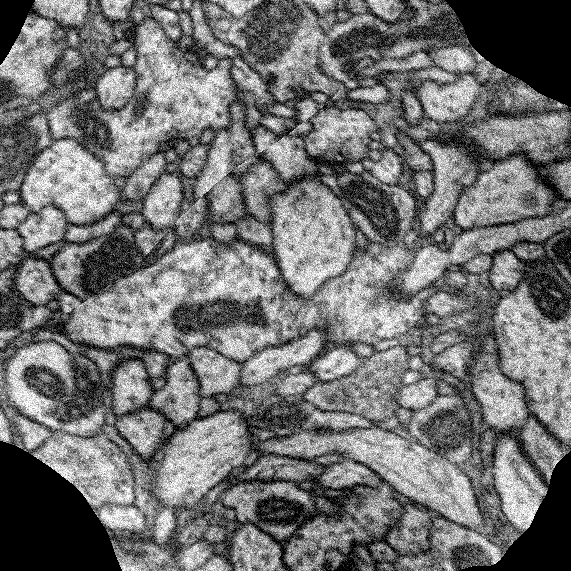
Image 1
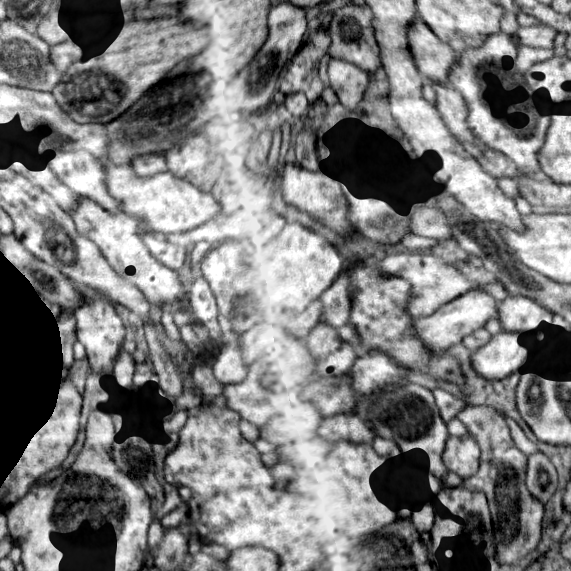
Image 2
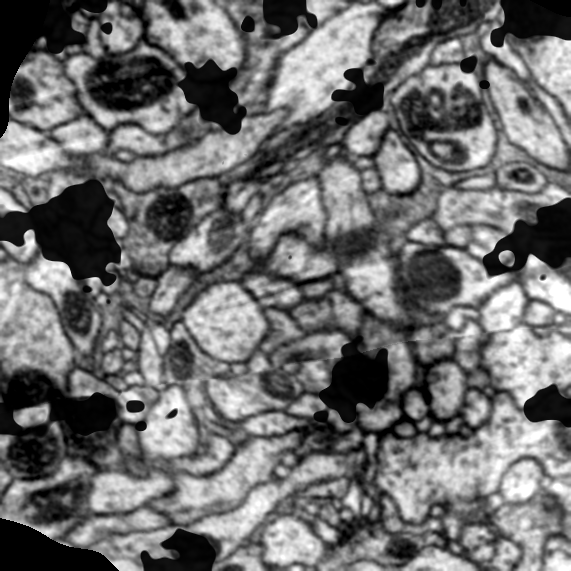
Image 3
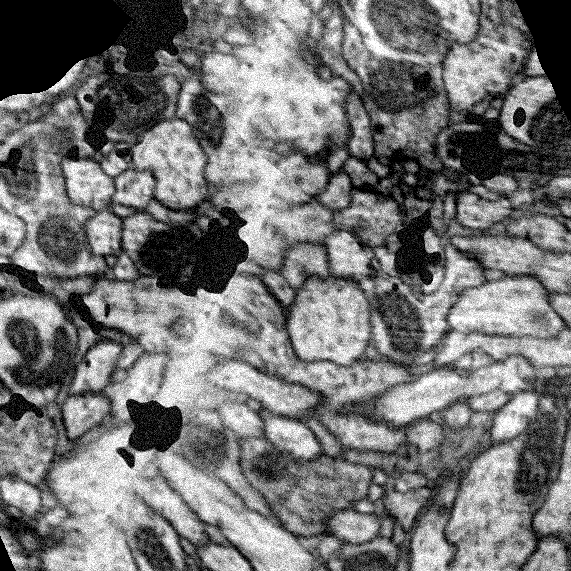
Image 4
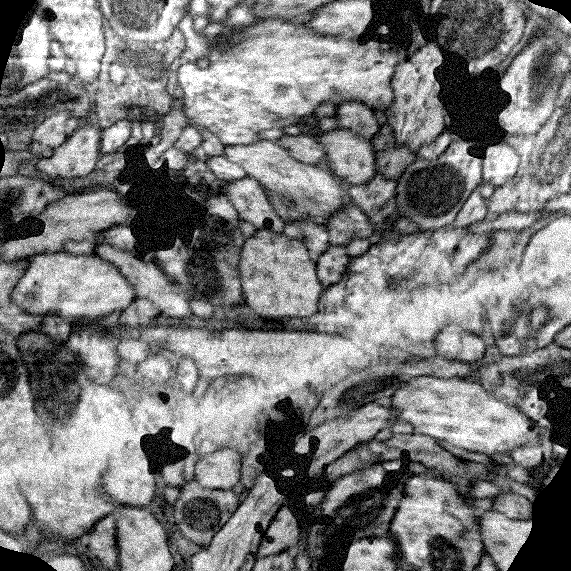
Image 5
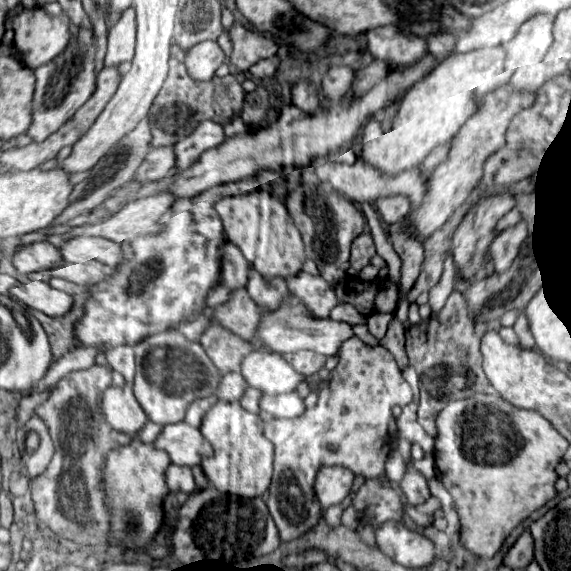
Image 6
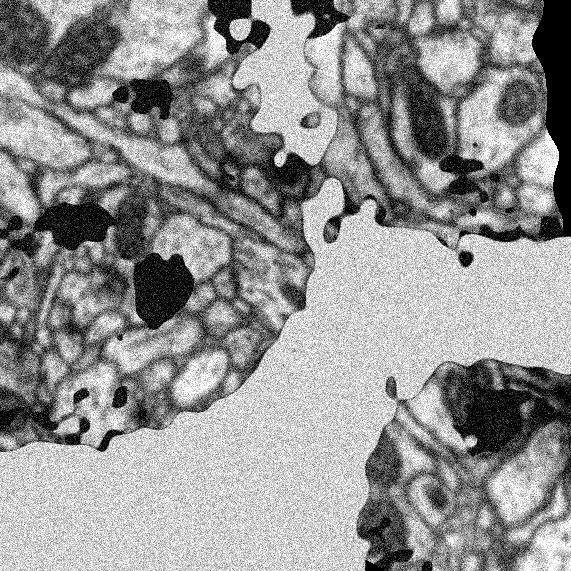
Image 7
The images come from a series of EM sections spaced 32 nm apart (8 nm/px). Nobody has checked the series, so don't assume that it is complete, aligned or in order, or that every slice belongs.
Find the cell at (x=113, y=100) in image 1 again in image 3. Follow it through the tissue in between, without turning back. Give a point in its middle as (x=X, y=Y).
(x=522, y=480)

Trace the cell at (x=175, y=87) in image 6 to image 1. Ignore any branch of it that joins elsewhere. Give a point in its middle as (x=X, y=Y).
(x=364, y=392)

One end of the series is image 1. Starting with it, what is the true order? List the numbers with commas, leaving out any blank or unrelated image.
1, 4, 7, 6, 5, 2, 3

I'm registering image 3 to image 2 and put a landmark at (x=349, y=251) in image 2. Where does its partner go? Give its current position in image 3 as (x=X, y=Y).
(x=229, y=273)

